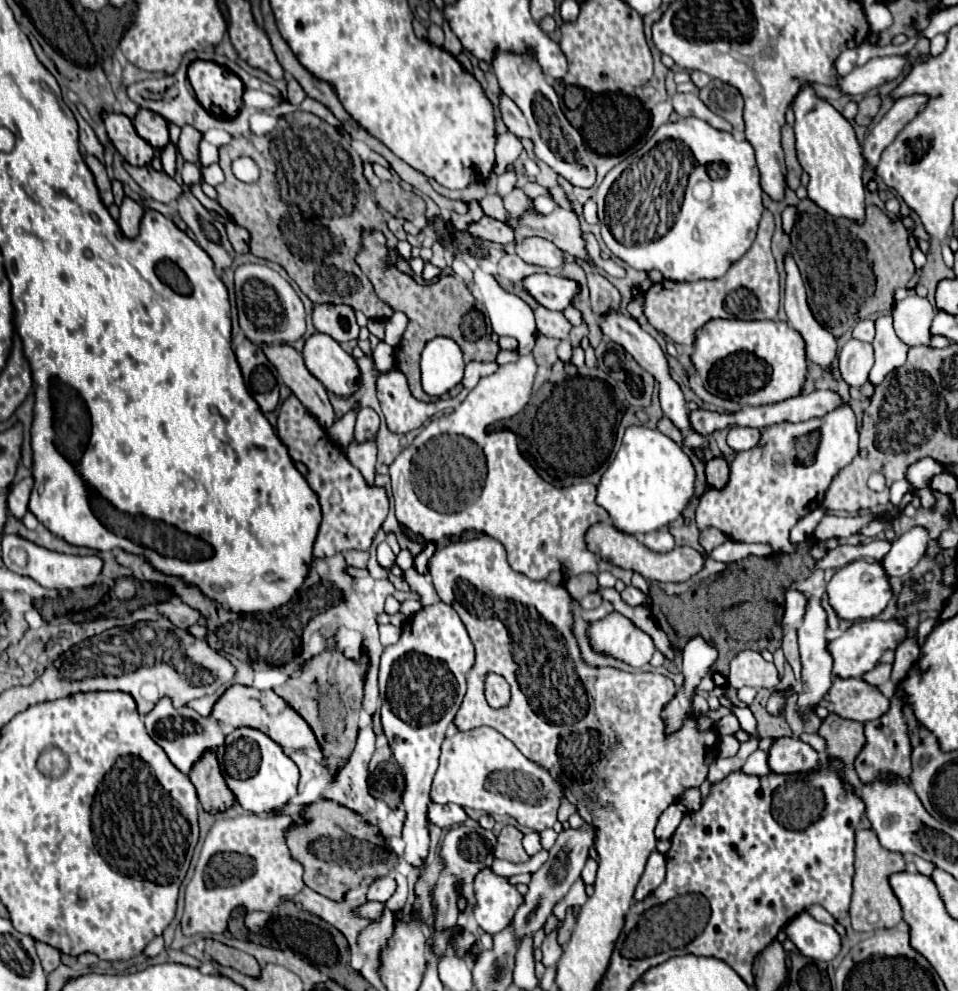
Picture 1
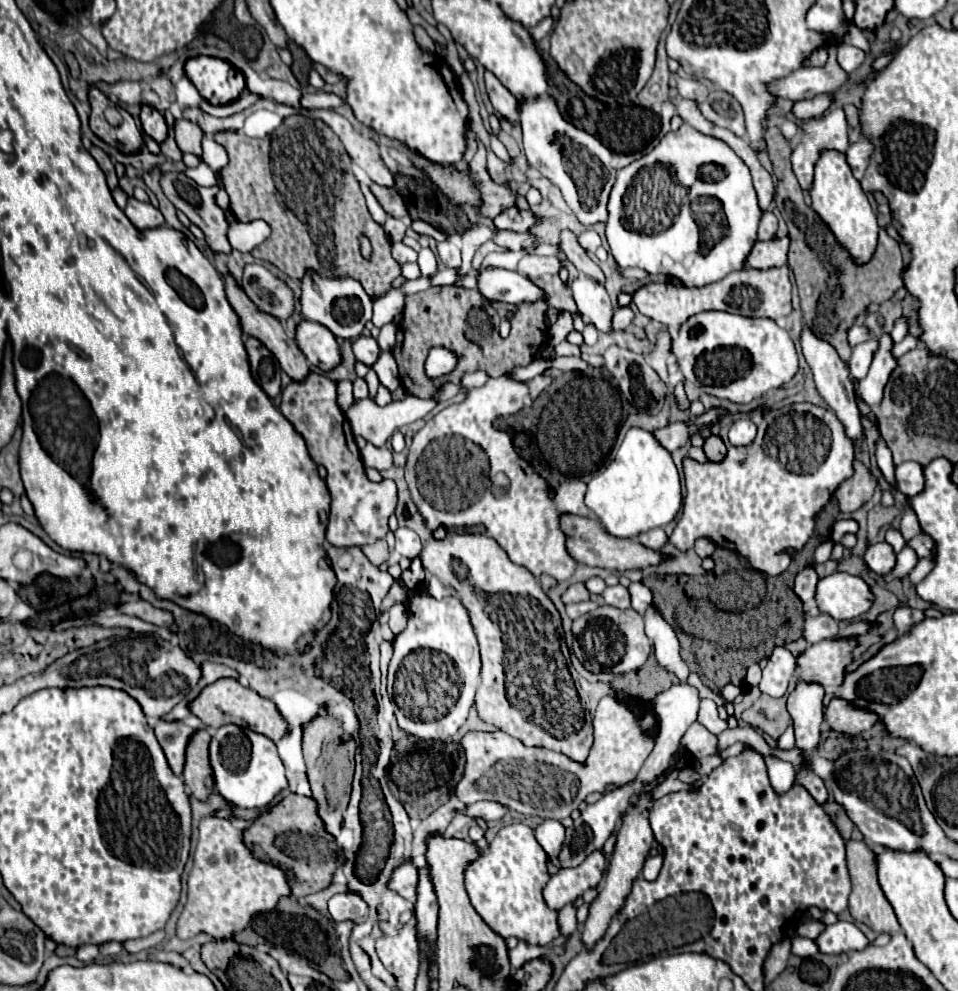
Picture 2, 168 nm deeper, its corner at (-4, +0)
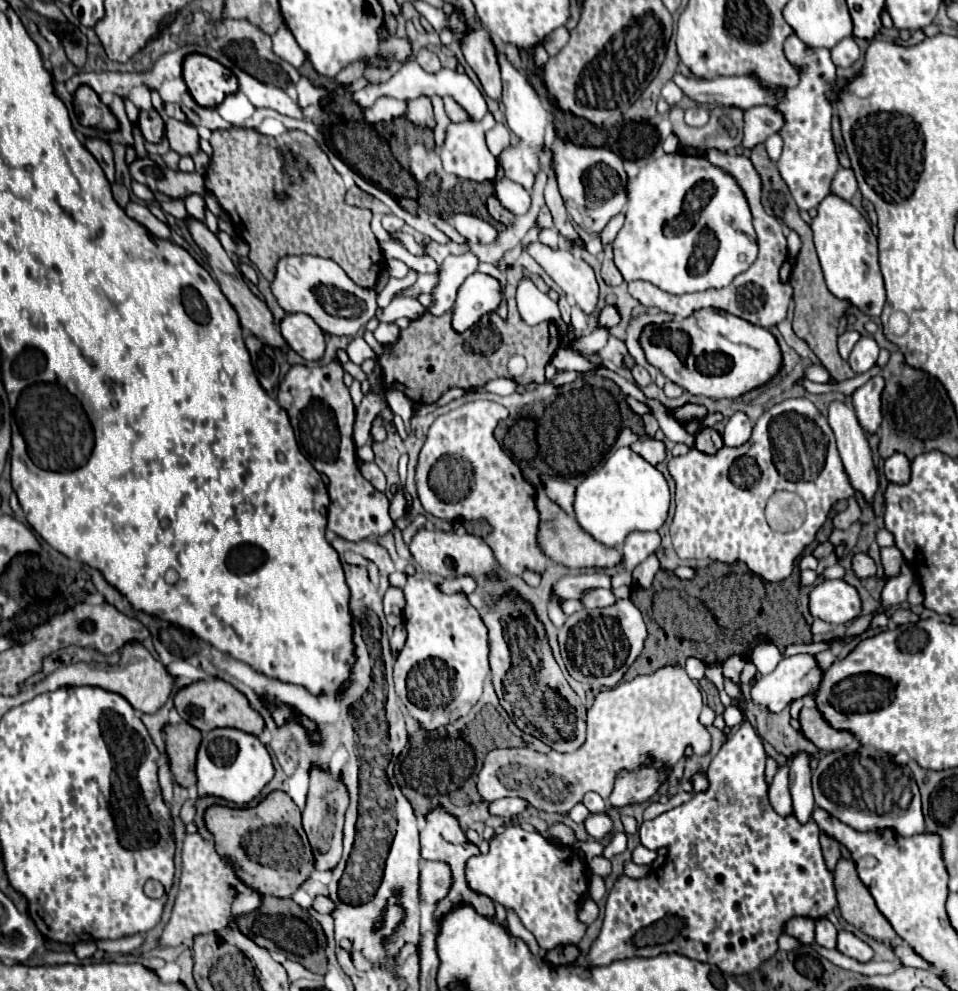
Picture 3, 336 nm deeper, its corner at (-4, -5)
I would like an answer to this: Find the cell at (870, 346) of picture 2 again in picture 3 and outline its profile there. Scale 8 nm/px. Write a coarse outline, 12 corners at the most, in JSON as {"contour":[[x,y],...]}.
{"contour":[[871,336],[855,344],[849,364],[863,374],[877,362],[879,344]]}

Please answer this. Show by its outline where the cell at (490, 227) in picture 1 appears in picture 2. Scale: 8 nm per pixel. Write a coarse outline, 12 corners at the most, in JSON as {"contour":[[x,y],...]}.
{"contour":[[517,205],[503,209],[493,219],[497,229],[533,229],[539,217]]}

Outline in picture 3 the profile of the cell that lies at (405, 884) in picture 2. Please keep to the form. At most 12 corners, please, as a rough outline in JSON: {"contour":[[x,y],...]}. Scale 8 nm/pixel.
{"contour":[[423,862],[419,894],[435,904],[449,892],[449,866]]}

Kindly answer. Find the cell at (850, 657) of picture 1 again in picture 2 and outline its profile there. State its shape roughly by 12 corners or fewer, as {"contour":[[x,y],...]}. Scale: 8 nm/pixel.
{"contour":[[825,639],[797,655],[799,679],[837,689],[855,639]]}

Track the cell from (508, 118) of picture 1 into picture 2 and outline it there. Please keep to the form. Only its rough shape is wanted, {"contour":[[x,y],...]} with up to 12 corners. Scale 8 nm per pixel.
{"contour":[[487,69],[485,89],[499,115],[519,119],[515,97]]}

